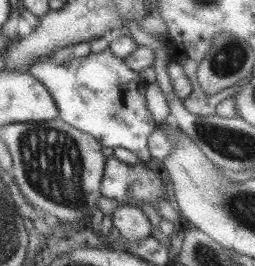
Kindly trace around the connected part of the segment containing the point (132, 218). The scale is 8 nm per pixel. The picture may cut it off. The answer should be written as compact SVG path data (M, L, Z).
M120 203L111 214L111 220L127 245L151 236L150 220L138 206Z

